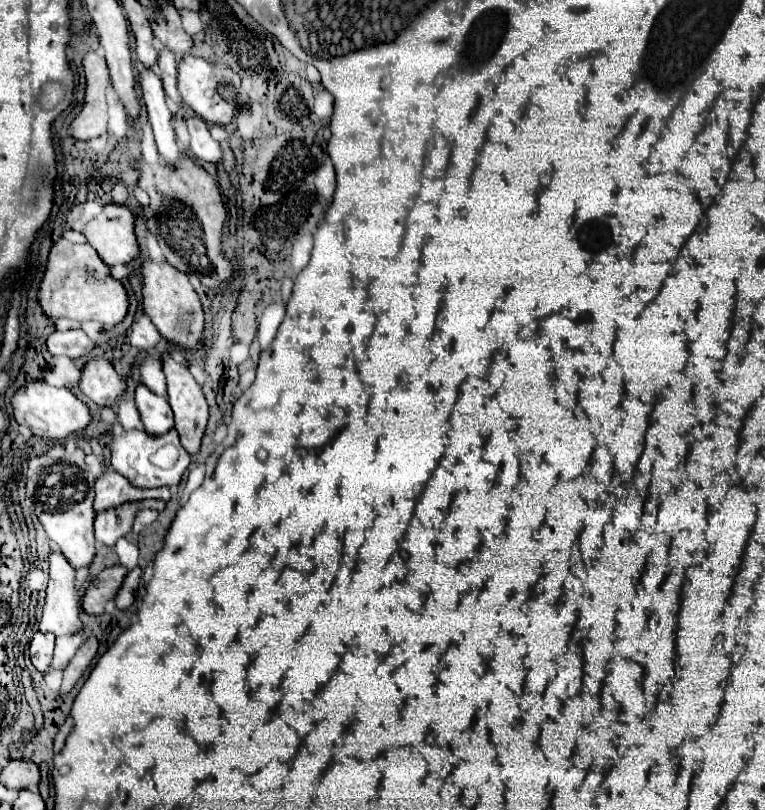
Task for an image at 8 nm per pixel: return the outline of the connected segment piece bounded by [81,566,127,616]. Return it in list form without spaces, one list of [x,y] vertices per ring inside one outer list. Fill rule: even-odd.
[[[111,566],[111,568],[105,568],[85,590],[85,596],[83,596],[83,610],[87,614],[93,614],[93,616],[99,616],[105,612],[105,604],[107,600],[115,598],[123,578],[125,578],[127,570],[123,566]]]

